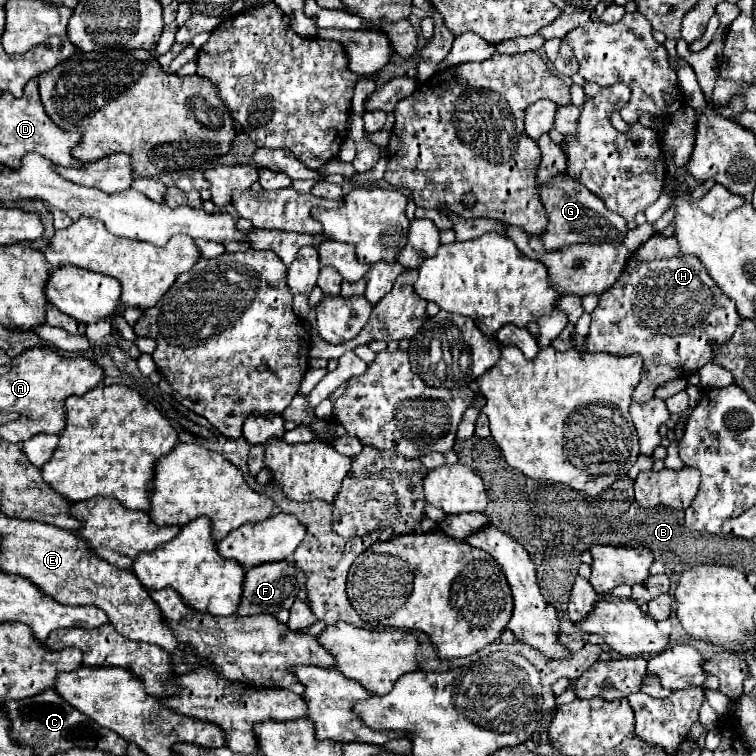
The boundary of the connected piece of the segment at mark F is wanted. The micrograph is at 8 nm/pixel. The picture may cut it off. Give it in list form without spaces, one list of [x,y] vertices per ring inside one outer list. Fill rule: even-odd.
[[[266,562],[246,572],[244,580],[244,592],[242,602],[238,608],[240,616],[252,616],[252,614],[278,614],[282,608],[290,608],[296,600],[298,592],[306,584],[306,574],[298,566],[290,562]]]

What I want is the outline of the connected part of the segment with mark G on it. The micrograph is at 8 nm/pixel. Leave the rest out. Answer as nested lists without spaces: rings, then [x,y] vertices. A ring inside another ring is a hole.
[[[566,172],[552,176],[546,184],[540,186],[540,200],[548,214],[548,226],[542,232],[542,242],[548,250],[556,250],[576,242],[622,244],[626,236],[626,220],[614,212],[608,212],[608,208],[604,208],[604,202],[598,196],[588,192],[588,188],[580,184],[580,180],[572,180],[572,176],[568,176]]]

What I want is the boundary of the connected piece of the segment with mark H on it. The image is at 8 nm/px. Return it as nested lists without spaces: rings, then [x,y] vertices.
[[[650,236],[628,260],[620,280],[608,292],[600,294],[598,306],[592,312],[590,332],[586,336],[588,352],[610,352],[610,354],[640,354],[644,370],[640,384],[634,388],[634,402],[648,402],[654,396],[656,386],[674,380],[688,378],[708,364],[714,356],[714,344],[722,344],[732,336],[740,324],[740,314],[728,296],[720,292],[716,282],[708,276],[704,264],[696,256],[684,256],[678,248],[676,236]]]

